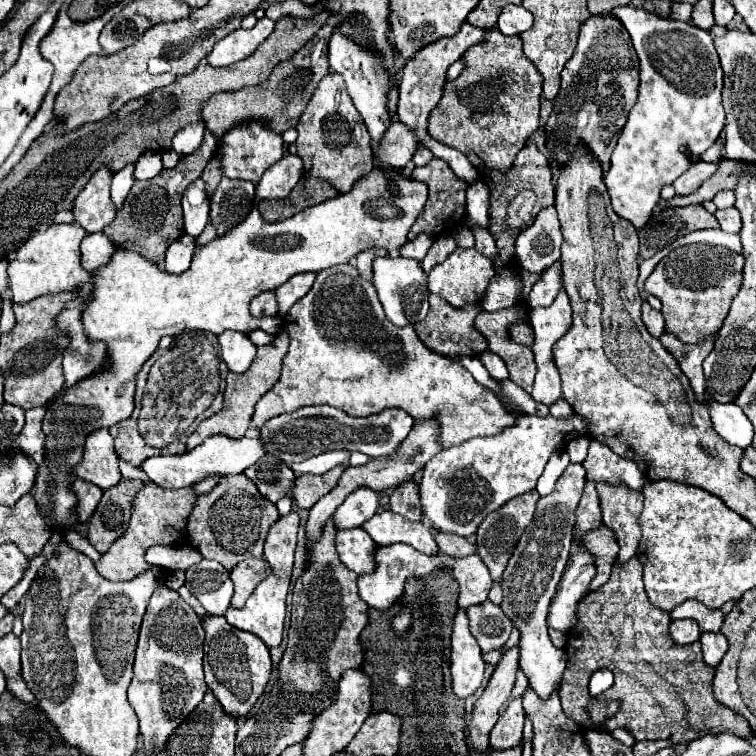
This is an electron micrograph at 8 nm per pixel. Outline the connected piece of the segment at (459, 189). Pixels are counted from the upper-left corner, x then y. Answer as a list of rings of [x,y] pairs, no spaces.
[[[432,159],[428,165],[416,167],[410,177],[416,179],[416,181],[424,181],[428,185],[430,195],[428,195],[428,205],[424,207],[424,213],[420,213],[420,217],[412,225],[408,239],[416,239],[416,235],[420,235],[420,233],[426,233],[426,235],[432,235],[432,237],[440,237],[444,233],[454,235],[460,227],[464,227],[468,183],[464,179],[456,177],[454,171],[448,167],[448,163],[444,163],[442,159]]]

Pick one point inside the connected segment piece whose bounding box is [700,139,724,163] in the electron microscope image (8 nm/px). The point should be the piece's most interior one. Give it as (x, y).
(713, 154)

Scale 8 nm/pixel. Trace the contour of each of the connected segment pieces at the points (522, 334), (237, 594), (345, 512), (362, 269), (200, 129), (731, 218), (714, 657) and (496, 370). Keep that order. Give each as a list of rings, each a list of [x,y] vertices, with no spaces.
[[[516,323],[510,327],[510,337],[518,343],[526,343],[526,345],[532,345],[534,343],[534,333],[532,333],[532,327],[528,323]]]
[[[262,557],[260,559],[244,559],[244,561],[240,561],[230,573],[230,579],[234,583],[232,607],[244,607],[246,599],[252,595],[256,585],[262,579],[266,579],[270,573],[272,573],[272,567]]]
[[[356,489],[346,497],[346,501],[334,513],[336,529],[360,527],[378,509],[378,493],[372,489]]]
[[[368,249],[368,251],[362,251],[360,255],[356,255],[356,269],[358,269],[360,277],[366,281],[372,281],[372,261],[374,259],[376,259],[374,249]]]
[[[204,121],[190,123],[190,125],[182,127],[172,140],[172,148],[181,156],[196,151],[204,139],[204,129],[206,129]]]
[[[736,207],[718,209],[718,211],[716,211],[716,219],[718,219],[718,223],[720,223],[720,229],[726,231],[726,233],[738,233],[740,227],[742,227],[740,213],[738,213]]]
[[[702,633],[700,637],[702,643],[702,653],[704,653],[704,661],[712,667],[716,667],[722,659],[722,655],[728,649],[728,641],[722,633]]]
[[[484,351],[478,355],[478,359],[482,361],[482,365],[488,369],[488,373],[492,375],[492,379],[506,379],[508,377],[508,369],[504,365],[504,361],[490,351]]]

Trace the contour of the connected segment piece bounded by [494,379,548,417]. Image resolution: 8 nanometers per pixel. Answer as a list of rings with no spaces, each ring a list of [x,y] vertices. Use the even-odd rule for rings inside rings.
[[[510,379],[498,381],[498,385],[500,385],[500,393],[494,393],[494,395],[502,401],[504,409],[508,409],[510,413],[528,413],[528,415],[538,415],[538,417],[548,415],[546,405],[534,401],[524,389],[520,389]]]

